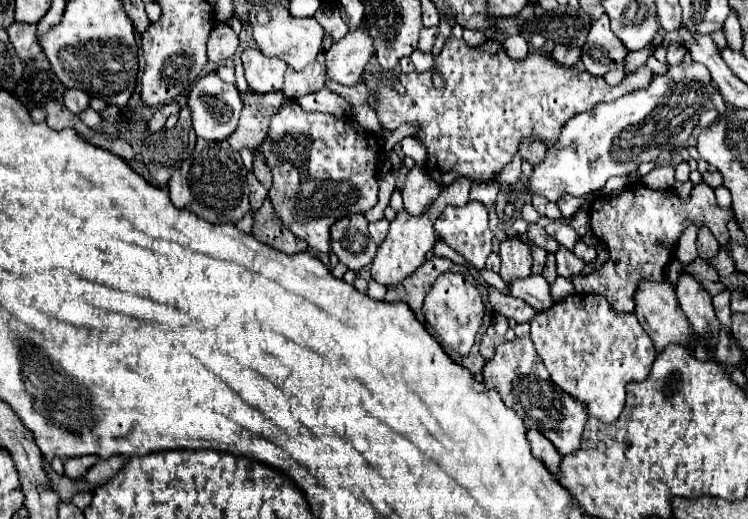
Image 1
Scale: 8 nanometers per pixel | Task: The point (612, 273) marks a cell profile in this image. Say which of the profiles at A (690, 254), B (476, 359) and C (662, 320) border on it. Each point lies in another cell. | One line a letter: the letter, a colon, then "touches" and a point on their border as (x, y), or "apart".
A: touches (681, 235)
B: apart
C: touches (638, 285)

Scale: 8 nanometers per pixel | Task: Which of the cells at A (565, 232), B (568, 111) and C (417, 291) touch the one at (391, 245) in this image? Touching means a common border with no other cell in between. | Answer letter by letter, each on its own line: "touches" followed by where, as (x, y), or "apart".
A: apart
B: touches (466, 178)
C: touches (407, 276)

